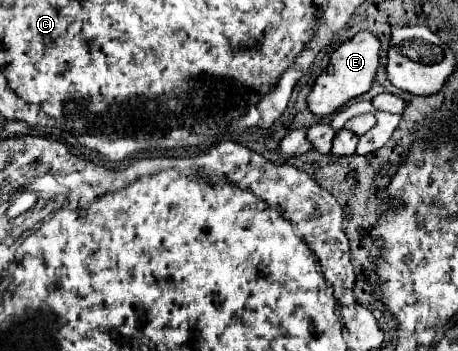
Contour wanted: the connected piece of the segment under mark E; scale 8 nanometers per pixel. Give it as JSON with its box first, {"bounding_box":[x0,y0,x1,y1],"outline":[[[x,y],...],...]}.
{"bounding_box":[307,31,379,117],"outline":[[[359,31],[353,39],[345,41],[329,59],[329,65],[327,65],[327,71],[323,71],[309,97],[307,97],[307,105],[309,105],[309,111],[317,117],[325,117],[325,115],[331,115],[335,113],[341,105],[345,105],[349,99],[369,91],[373,79],[375,79],[375,73],[377,73],[377,67],[379,67],[379,39],[369,33],[369,31]]]}

